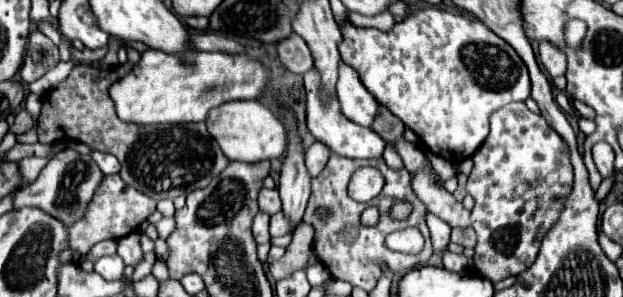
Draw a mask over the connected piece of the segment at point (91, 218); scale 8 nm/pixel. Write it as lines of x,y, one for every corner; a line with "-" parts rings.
104,175
90,205
86,207
84,217
68,227
68,249
86,255
96,243
104,239
122,239
138,231
142,221
146,221
154,211
156,211
156,201
152,197
146,197
144,193
126,185
120,179
120,175

